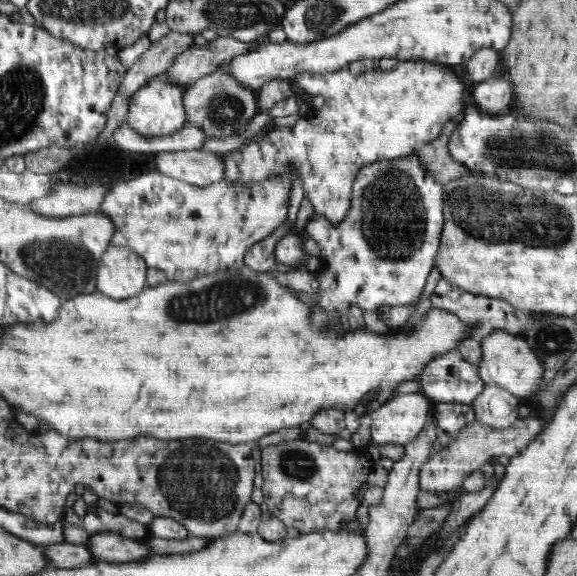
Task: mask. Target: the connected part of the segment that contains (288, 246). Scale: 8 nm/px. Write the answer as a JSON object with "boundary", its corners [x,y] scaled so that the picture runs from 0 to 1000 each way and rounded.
{"boundary":[[[503,405],[482,417],[482,424],[475,431],[475,441],[485,458],[525,458],[527,465],[539,472],[542,479],[551,479],[551,472],[558,469],[558,464],[551,464],[551,446],[530,439],[527,432],[530,415],[520,408]]]}

